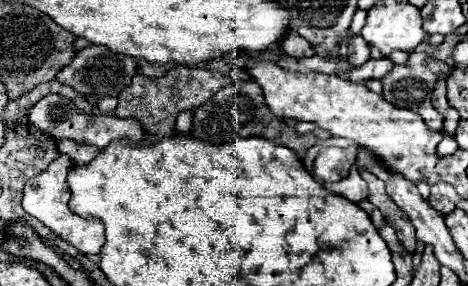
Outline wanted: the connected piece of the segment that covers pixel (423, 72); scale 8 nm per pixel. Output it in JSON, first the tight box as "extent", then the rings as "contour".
{"extent":[382,51,452,131],"contour":[[[414,51],[414,53],[410,53],[410,57],[408,57],[408,61],[404,65],[394,65],[394,69],[388,75],[382,77],[382,91],[384,91],[382,97],[388,103],[396,105],[396,107],[404,107],[404,109],[416,111],[430,129],[442,131],[444,117],[430,103],[430,95],[432,95],[434,85],[436,85],[436,75],[440,75],[440,71],[444,71],[446,75],[450,75],[452,73],[452,67],[448,67],[446,63],[434,59],[434,57],[426,55],[426,53]]]}

